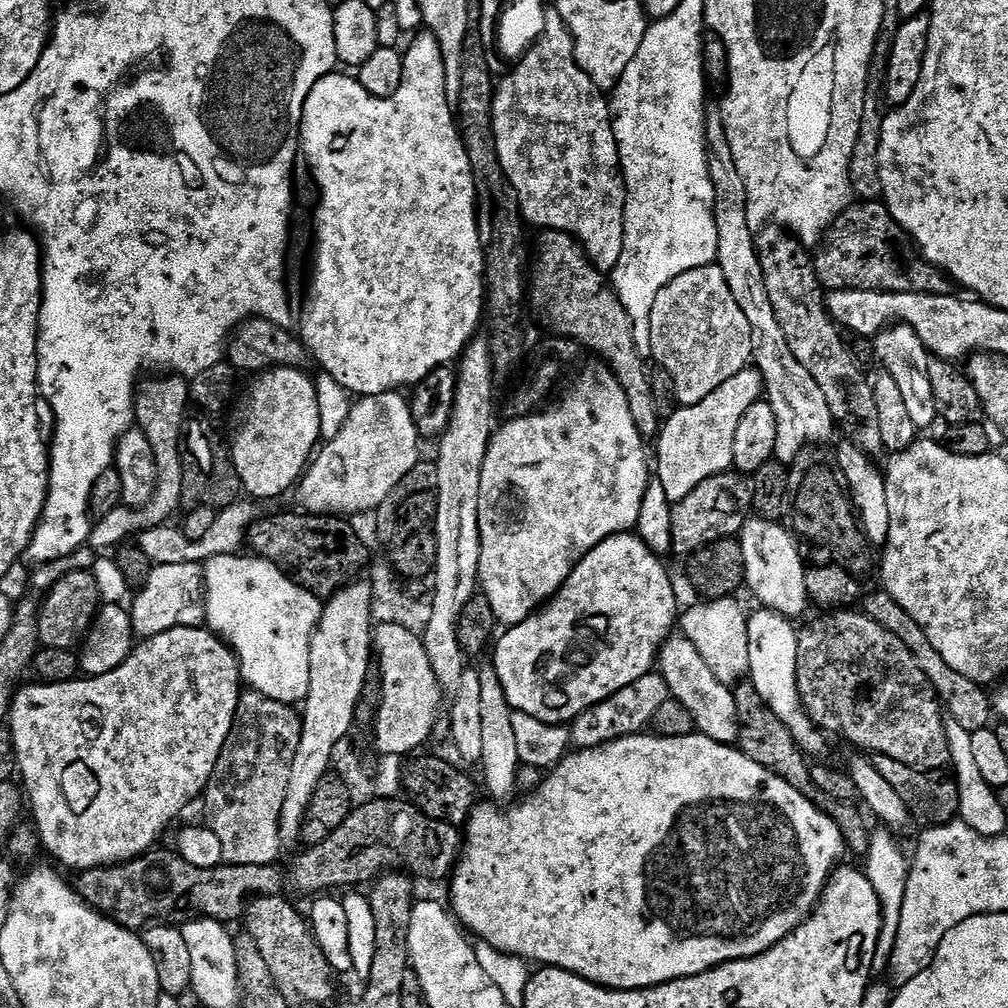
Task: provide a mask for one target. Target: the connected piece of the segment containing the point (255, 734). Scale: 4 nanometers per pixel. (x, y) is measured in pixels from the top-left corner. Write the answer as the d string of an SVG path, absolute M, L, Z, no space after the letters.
M241 691L232 729L226 738L208 787L202 793L204 808L208 811L206 824L222 842L223 863L266 866L279 861L280 848L282 849L280 839L282 802L286 798L286 786L290 782L290 766L294 766L294 754L298 754L298 742L303 729L304 721L301 713L293 705L268 698L261 692Z

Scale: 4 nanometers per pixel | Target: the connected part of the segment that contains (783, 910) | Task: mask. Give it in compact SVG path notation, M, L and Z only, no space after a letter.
M635 734L629 736L618 737L616 740L606 741L605 744L596 745L593 748L581 748L572 750L555 767L547 773L548 776L521 804L509 803L508 809L503 812L503 807L497 806L495 803L484 802L477 803L466 819L466 826L462 832L462 847L460 856L457 860L454 871L451 873L452 880L452 904L451 911L454 913L455 919L473 937L479 938L481 941L488 943L490 946L499 951L507 952L512 956L518 956L525 962L537 960L537 965L547 966L550 968L561 968L567 972L573 972L575 976L580 976L584 980L588 980L592 984L598 984L602 988L615 988L617 992L629 992L635 988L657 988L660 984L669 984L672 980L681 980L687 976L697 976L706 970L716 968L720 964L725 964L731 960L745 960L751 956L766 951L777 944L781 938L788 936L803 921L809 911L809 905L800 904L800 900L815 901L823 891L825 884L828 882L829 876L832 874L833 868L837 867L840 855L845 855L846 845L844 837L840 833L840 827L832 821L831 815L827 811L820 812L820 808L816 804L811 804L803 795L801 789L790 786L790 782L786 782L782 778L778 778L778 774L774 774L770 770L766 770L762 766L758 766L758 762L754 762L750 758L746 758L746 754L741 752L739 747L730 744L719 744L714 742L714 738L693 734L690 736L662 736L659 734Z

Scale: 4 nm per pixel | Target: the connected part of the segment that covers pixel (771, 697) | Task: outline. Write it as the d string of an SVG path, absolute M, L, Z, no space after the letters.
M761 607L760 612L748 616L748 676L750 683L756 687L758 694L762 694L762 702L774 710L774 714L781 720L791 721L791 716L801 711L800 695L796 689L796 670L798 668L798 628L789 617L772 612L771 609Z

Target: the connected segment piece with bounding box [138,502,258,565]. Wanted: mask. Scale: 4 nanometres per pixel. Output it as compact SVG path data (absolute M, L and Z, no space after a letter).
M237 502L231 504L229 508L219 509L212 520L212 525L208 528L205 536L196 536L191 540L184 532L179 532L171 526L163 526L148 529L138 536L140 548L144 551L144 556L152 560L153 565L158 564L199 564L212 560L215 556L235 556L245 547L248 527L258 519L257 505Z

